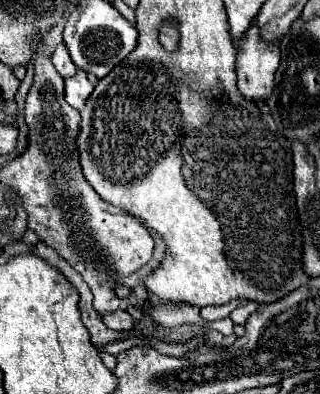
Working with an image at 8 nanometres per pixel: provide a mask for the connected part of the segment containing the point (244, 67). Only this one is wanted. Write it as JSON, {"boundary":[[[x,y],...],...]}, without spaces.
{"boundary":[[[253,24],[241,40],[241,52],[237,54],[237,86],[247,100],[267,100],[273,90],[273,78],[279,68],[279,48],[265,44],[259,38],[259,30]]]}

